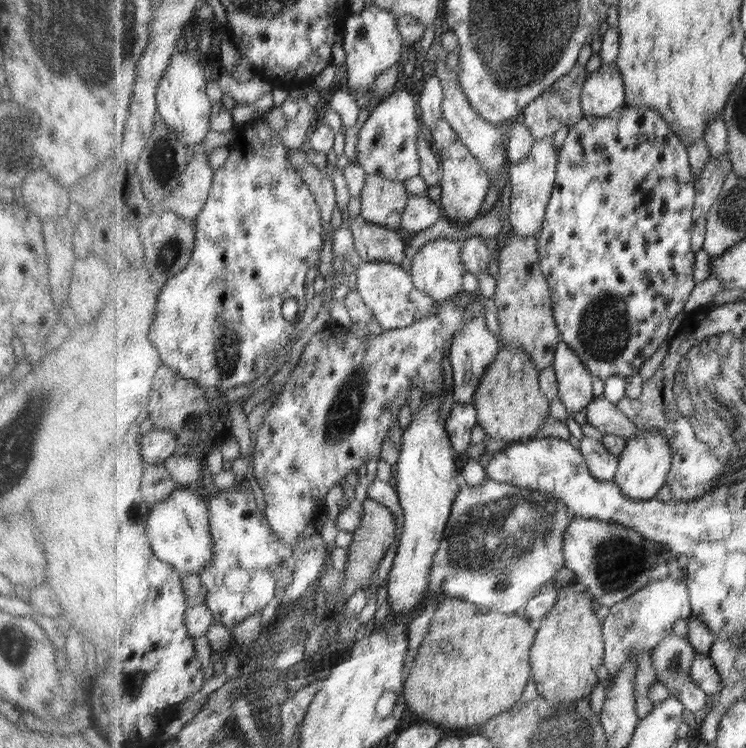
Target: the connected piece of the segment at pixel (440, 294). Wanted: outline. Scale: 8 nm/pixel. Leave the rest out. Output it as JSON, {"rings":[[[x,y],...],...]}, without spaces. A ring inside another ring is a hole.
{"rings":[[[433,240],[429,242],[413,260],[413,268],[411,268],[411,276],[413,283],[419,288],[427,292],[433,301],[447,301],[458,296],[463,292],[463,274],[466,270],[462,263],[461,243],[455,240]]]}

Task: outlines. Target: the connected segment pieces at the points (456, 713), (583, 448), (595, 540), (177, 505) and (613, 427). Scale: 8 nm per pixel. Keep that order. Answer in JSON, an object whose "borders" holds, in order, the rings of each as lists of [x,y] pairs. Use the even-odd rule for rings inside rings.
{"borders":[[[[442,598],[436,608],[431,629],[417,651],[411,673],[404,683],[408,710],[419,716],[445,724],[449,728],[471,728],[483,725],[501,712],[511,711],[522,696],[532,675],[530,653],[536,643],[538,629],[524,614],[507,615],[497,611],[482,611],[475,603],[462,598]]],[[[583,437],[580,440],[580,451],[584,454],[589,470],[597,480],[601,482],[614,480],[620,460],[602,442]]],[[[572,512],[570,515],[573,520],[564,542],[565,565],[592,594],[595,603],[612,607],[652,583],[651,568],[657,564],[658,557],[666,556],[662,544],[623,524],[574,516]]],[[[178,487],[167,500],[151,506],[148,520],[148,537],[159,560],[172,564],[186,574],[201,574],[214,559],[214,542],[210,527],[208,502],[195,488]]],[[[604,396],[592,400],[586,408],[587,422],[603,435],[613,434],[626,440],[637,435],[638,427],[620,408]]]]}

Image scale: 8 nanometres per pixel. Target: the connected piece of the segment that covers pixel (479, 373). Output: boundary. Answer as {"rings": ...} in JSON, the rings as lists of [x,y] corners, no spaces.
{"rings":[[[484,314],[472,318],[468,324],[458,331],[456,340],[454,340],[448,355],[451,402],[461,404],[474,402],[474,396],[481,384],[481,379],[490,367],[490,364],[494,363],[500,349],[501,340],[499,336],[495,336],[493,332],[487,329]]]}

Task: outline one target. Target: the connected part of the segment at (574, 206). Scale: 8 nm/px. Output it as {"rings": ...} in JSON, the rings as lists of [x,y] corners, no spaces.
{"rings":[[[623,106],[609,116],[584,116],[583,120],[568,129],[568,135],[559,149],[555,192],[548,204],[543,229],[537,236],[538,249],[541,270],[549,278],[554,316],[561,336],[581,357],[581,360],[584,360],[585,366],[594,377],[605,380],[611,376],[629,378],[637,374],[639,368],[659,350],[659,346],[665,342],[665,339],[668,340],[670,332],[673,332],[675,324],[684,313],[687,301],[696,288],[695,278],[693,278],[695,253],[692,247],[695,202],[696,179],[689,159],[688,146],[672,129],[672,125],[664,119],[662,113],[657,112],[655,108]]]}

